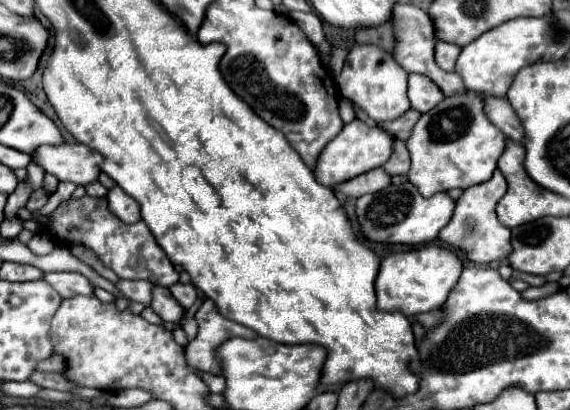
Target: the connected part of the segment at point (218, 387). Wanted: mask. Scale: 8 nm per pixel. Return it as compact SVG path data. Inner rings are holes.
M200 372L200 377L207 383L210 393L222 394L226 388L225 378L223 376L215 376L210 373Z

